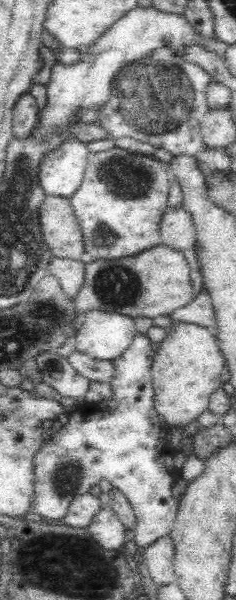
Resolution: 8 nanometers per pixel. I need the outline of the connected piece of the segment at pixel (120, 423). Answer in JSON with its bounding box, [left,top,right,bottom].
[31,334,178,552]

